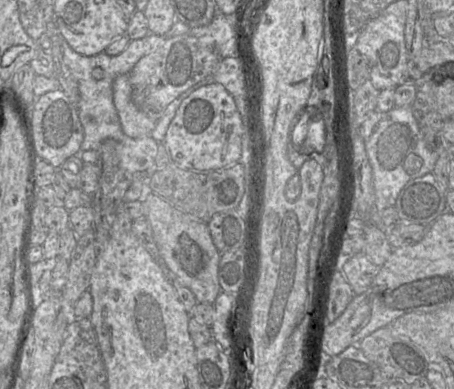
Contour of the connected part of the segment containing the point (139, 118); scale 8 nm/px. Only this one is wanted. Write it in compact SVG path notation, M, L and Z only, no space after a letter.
M120 75L112 83L113 103L123 133L131 138L150 136L156 122L143 113L132 99L129 75Z

